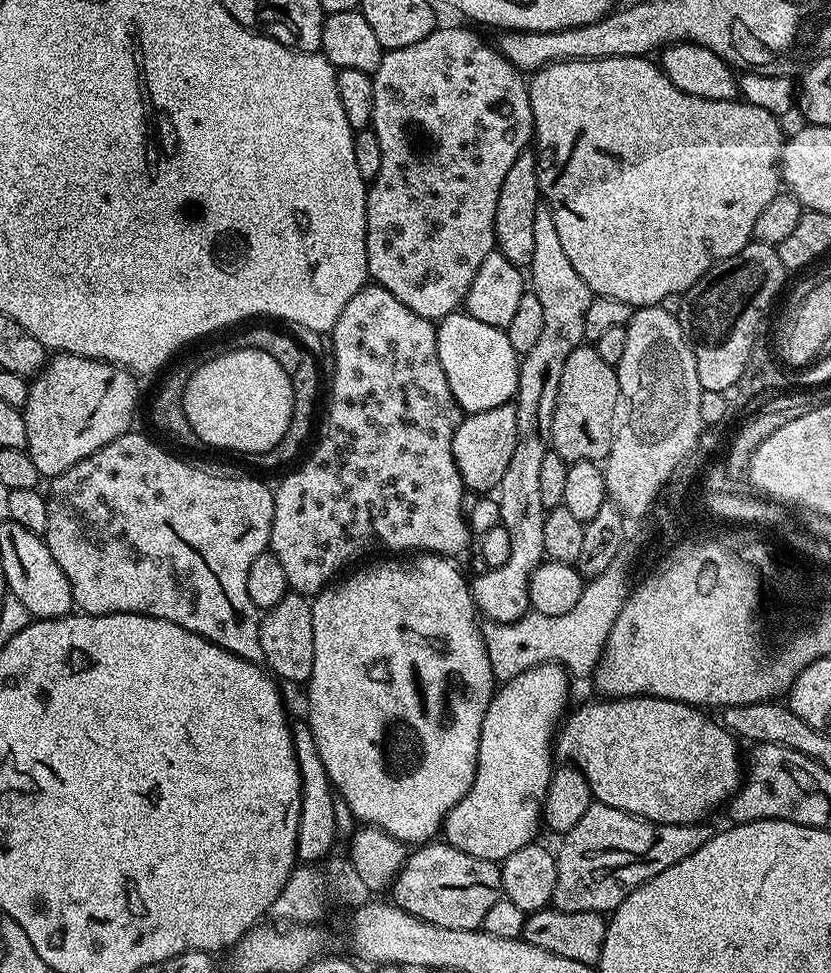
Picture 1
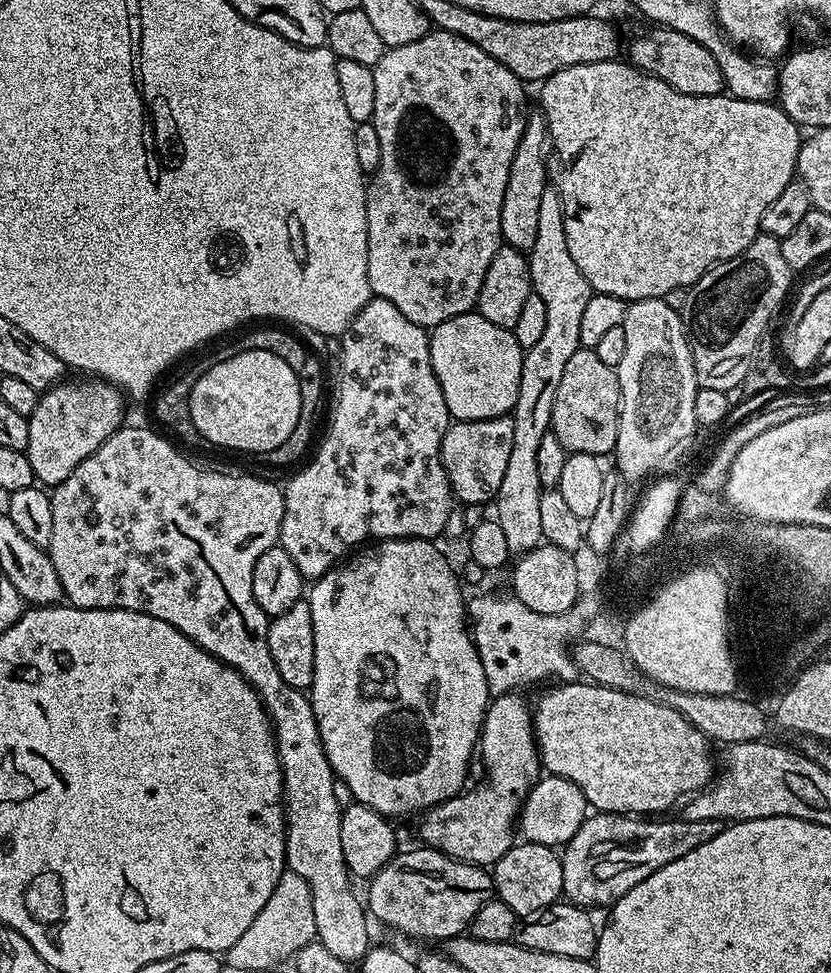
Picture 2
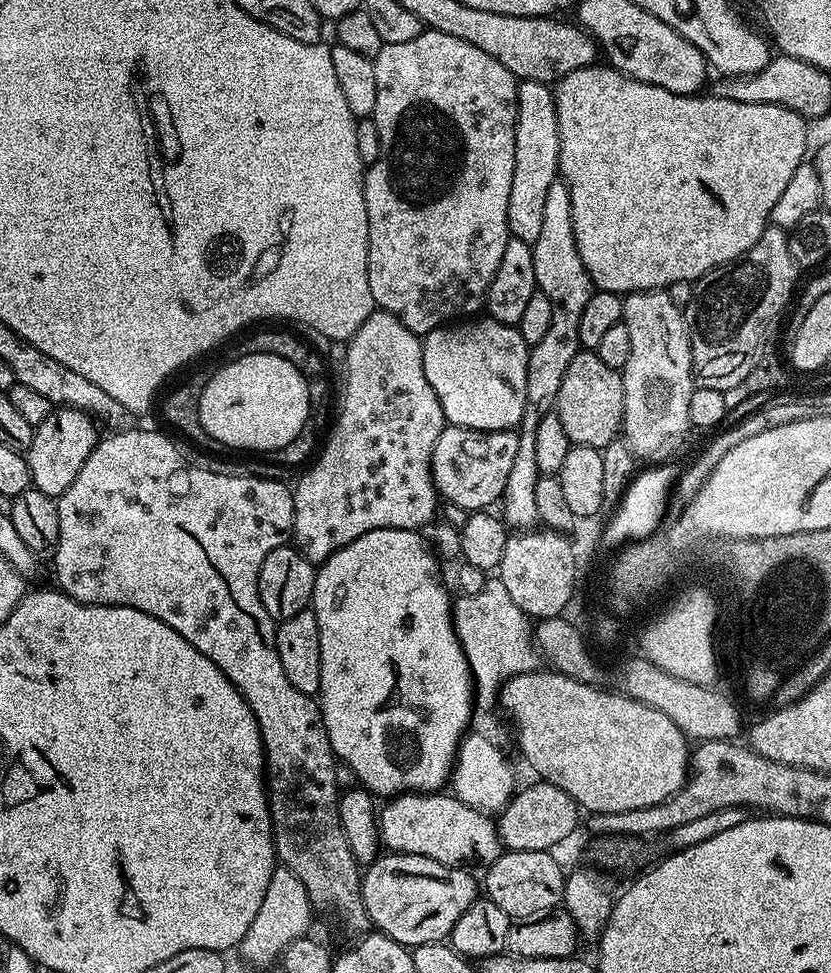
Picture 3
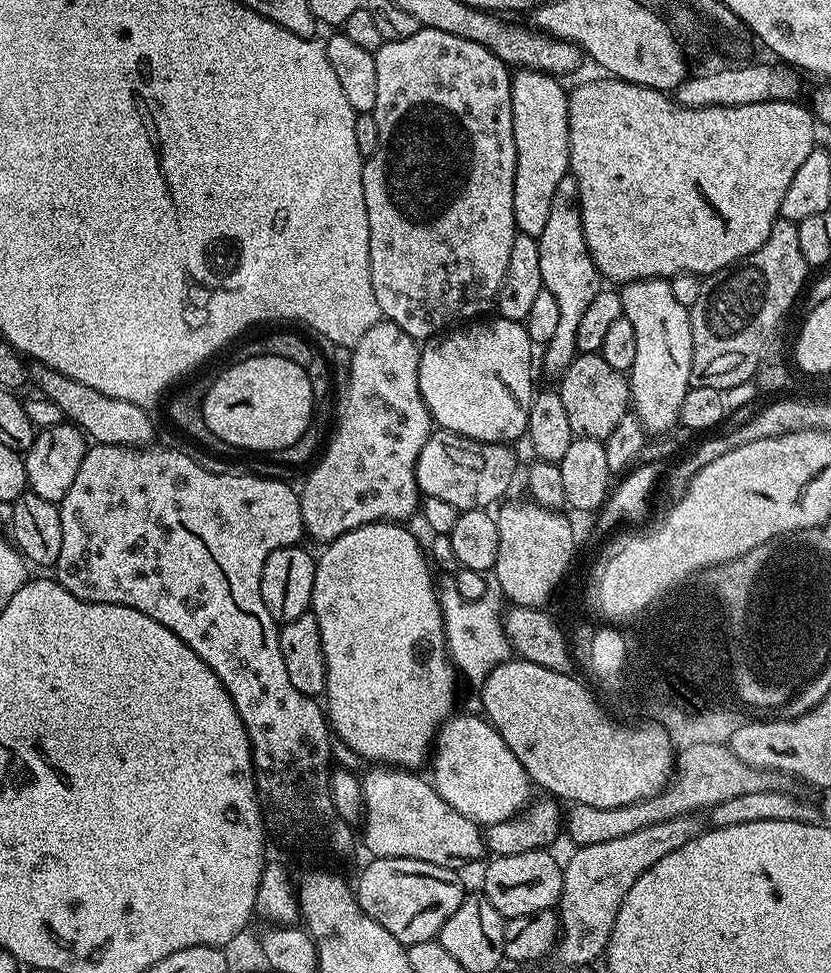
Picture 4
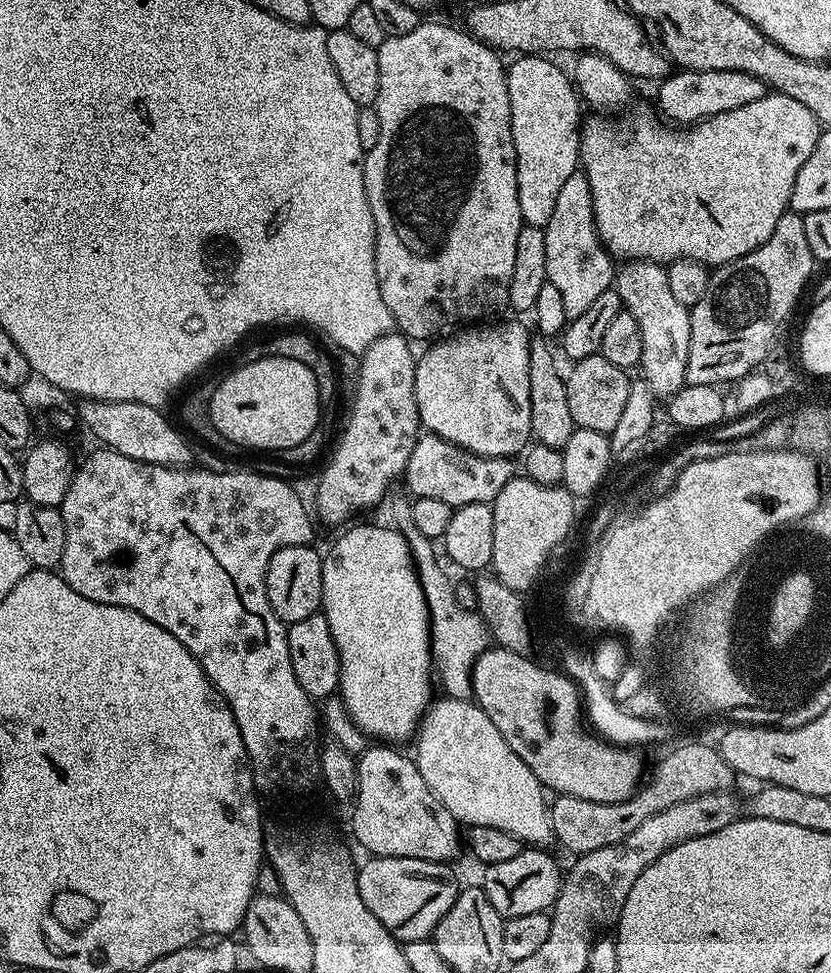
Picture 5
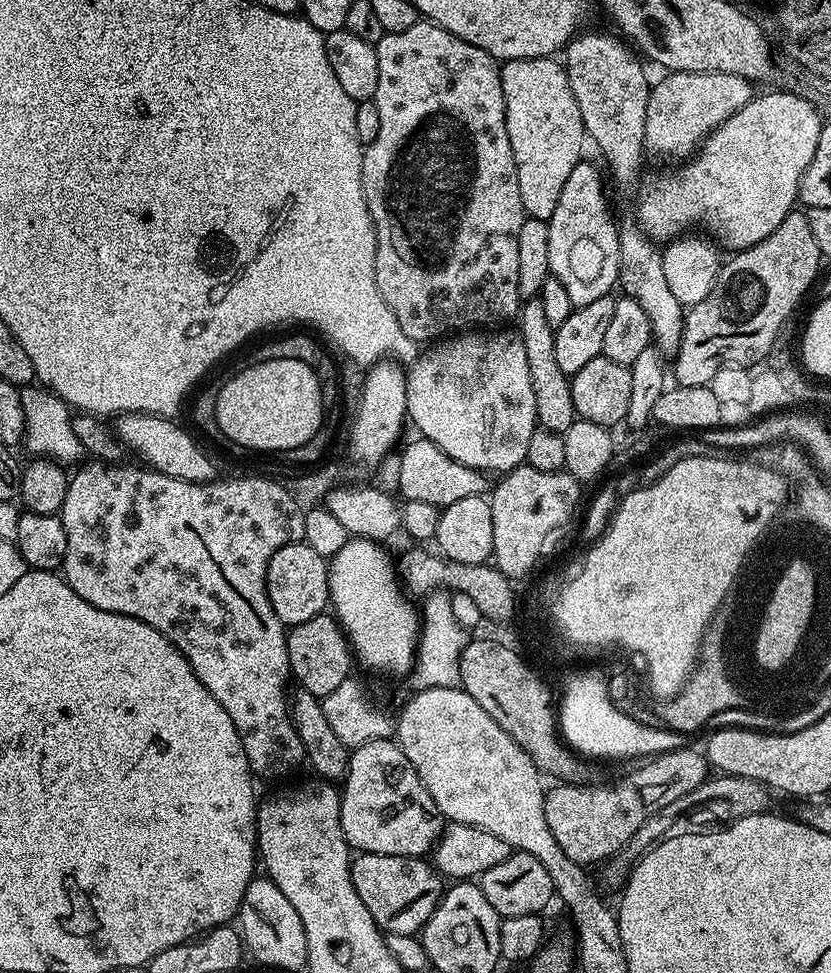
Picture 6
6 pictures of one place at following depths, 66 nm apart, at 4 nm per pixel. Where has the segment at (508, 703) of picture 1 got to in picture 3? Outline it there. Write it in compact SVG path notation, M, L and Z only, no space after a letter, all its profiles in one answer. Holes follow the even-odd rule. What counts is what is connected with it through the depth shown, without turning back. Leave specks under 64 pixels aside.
M406 792L393 796L388 804L379 809L380 843L389 853L405 852L415 856L434 858L434 862L442 862L446 866L472 866L475 860L481 860L484 866L492 864L498 859L502 851L500 835L496 833L496 820L487 812L479 812L471 808L451 794L421 794L419 792Z

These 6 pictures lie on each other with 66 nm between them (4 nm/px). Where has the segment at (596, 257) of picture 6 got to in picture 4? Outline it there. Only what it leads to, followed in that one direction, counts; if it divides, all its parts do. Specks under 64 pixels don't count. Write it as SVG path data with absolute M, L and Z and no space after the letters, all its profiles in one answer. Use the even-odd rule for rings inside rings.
M571 174L564 176L562 182L558 182L558 190L554 190L554 202L550 202L550 219L538 239L538 262L542 269L542 282L544 288L550 290L550 294L554 294L558 302L558 326L554 330L554 338L550 338L550 342L543 349L544 364L550 371L560 374L578 354L578 325L582 322L586 306L590 306L594 294L598 294L602 287L600 271L594 266L594 258L590 258L590 250L582 234L578 182Z

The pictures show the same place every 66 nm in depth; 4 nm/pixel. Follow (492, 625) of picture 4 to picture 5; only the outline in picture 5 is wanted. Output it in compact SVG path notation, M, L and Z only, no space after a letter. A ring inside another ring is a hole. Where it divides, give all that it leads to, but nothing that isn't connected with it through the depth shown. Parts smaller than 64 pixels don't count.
M393 488L387 491L383 498L376 505L372 516L372 522L386 530L396 530L406 538L408 549L411 550L413 565L419 574L420 585L422 586L423 596L426 598L428 608L428 620L431 622L431 650L433 669L440 687L444 688L443 692L451 699L469 699L471 697L471 674L474 662L485 651L490 642L490 633L477 611L469 608L463 608L456 601L456 584L453 583L447 572L442 568L438 558L438 550L434 548L433 539L422 534L421 530L416 527L416 521L413 514L413 503L409 495L399 488Z

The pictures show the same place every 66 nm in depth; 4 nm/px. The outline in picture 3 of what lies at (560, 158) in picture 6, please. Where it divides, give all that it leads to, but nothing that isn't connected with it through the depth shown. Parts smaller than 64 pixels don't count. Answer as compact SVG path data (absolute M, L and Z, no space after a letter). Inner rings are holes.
M533 80L519 81L516 89L516 137L514 138L514 182L510 182L510 202L506 206L506 218L508 219L508 235L511 239L521 240L527 244L538 242L538 233L542 231L542 217L546 206L546 190L558 179L560 171L560 135L558 134L558 114L556 113L556 97L553 89L542 82Z

